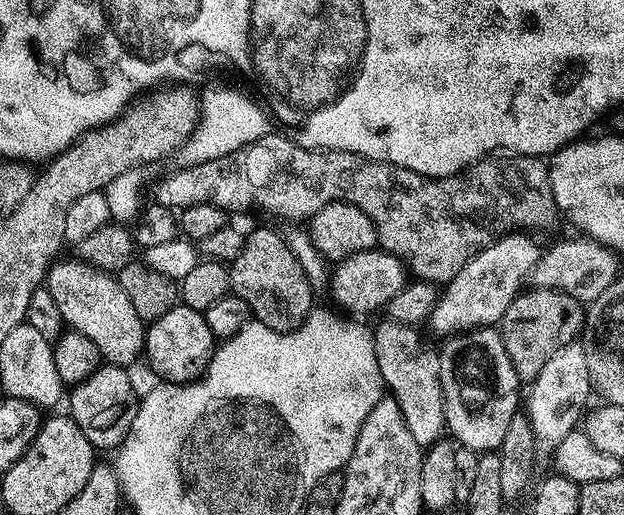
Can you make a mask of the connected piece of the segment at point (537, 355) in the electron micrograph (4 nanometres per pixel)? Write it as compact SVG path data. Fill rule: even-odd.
M535 286L534 291L530 290L523 290L514 298L500 324L504 349L508 349L508 357L522 381L534 380L552 353L575 342L584 326L583 304L568 293L554 287Z

